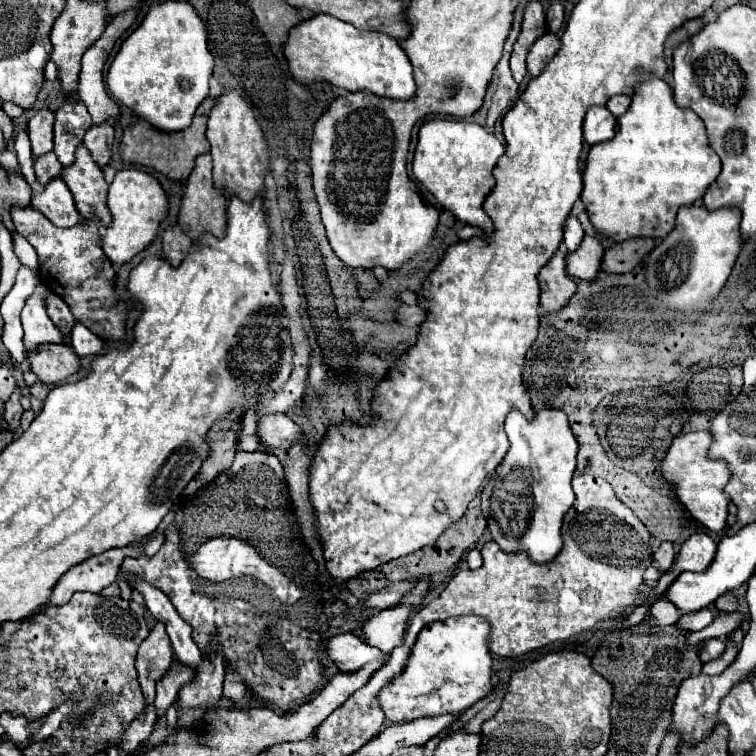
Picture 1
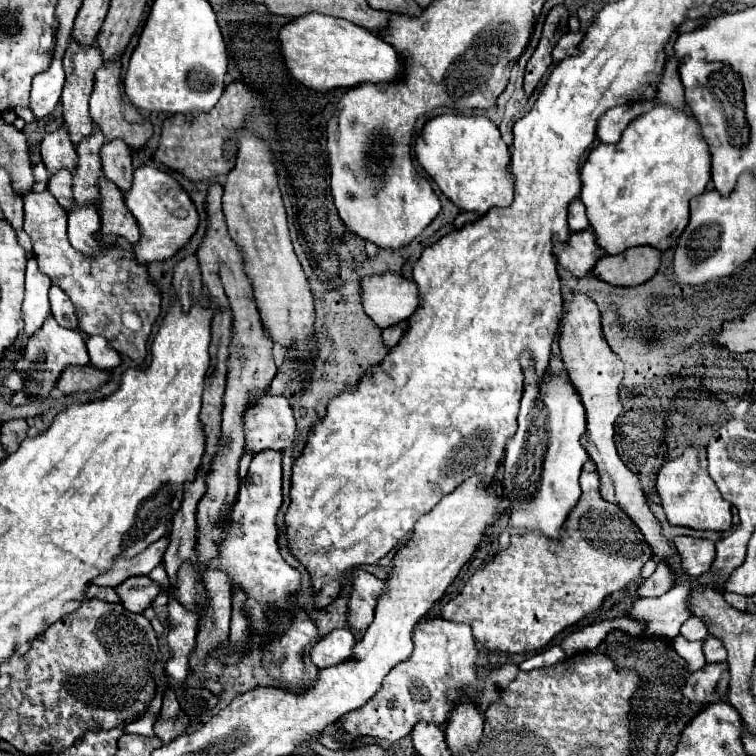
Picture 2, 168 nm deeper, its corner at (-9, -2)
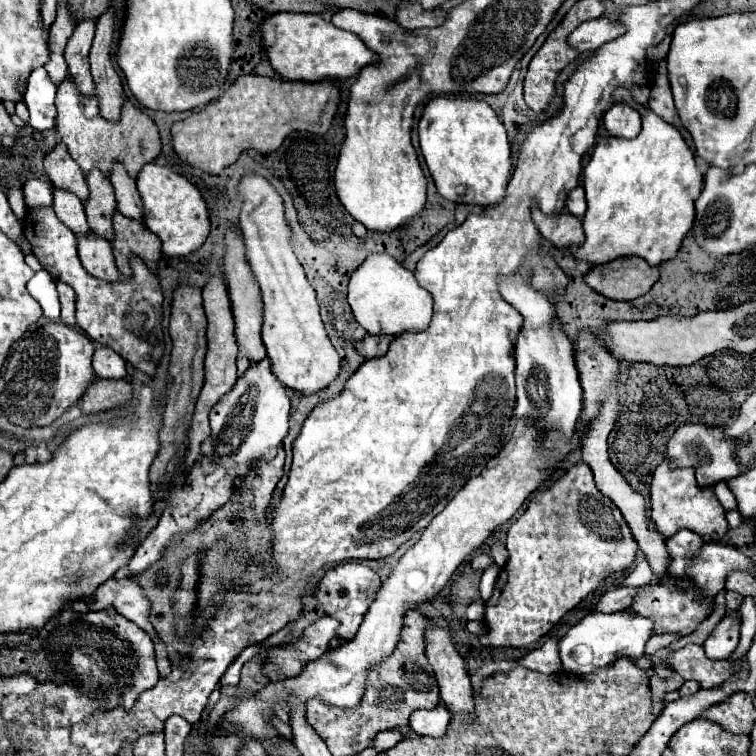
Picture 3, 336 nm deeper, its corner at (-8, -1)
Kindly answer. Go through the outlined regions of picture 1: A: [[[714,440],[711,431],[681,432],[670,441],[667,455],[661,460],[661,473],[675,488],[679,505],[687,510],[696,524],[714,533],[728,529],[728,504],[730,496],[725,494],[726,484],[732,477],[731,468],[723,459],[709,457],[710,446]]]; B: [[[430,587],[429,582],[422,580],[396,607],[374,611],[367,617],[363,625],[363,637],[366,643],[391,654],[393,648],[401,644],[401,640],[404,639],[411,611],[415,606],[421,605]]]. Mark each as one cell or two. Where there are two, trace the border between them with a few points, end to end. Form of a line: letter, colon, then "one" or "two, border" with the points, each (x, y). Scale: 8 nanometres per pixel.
A: one
B: one

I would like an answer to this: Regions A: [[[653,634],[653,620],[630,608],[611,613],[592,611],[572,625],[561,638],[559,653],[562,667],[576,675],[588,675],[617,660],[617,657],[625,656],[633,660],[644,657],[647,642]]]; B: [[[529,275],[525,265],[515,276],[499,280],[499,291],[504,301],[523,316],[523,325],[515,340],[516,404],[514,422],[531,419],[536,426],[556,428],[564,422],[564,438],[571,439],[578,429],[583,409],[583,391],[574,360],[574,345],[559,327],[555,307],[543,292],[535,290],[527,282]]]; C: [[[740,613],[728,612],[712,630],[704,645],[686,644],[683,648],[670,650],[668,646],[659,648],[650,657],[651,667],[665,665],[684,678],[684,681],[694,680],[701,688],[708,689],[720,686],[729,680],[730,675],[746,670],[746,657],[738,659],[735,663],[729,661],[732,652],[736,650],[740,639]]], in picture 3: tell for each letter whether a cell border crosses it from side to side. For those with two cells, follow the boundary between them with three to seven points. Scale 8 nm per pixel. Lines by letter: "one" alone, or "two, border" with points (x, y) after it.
A: one
B: one
C: two, border (703, 646), (704, 653), (708, 657), (712, 659), (728, 659)

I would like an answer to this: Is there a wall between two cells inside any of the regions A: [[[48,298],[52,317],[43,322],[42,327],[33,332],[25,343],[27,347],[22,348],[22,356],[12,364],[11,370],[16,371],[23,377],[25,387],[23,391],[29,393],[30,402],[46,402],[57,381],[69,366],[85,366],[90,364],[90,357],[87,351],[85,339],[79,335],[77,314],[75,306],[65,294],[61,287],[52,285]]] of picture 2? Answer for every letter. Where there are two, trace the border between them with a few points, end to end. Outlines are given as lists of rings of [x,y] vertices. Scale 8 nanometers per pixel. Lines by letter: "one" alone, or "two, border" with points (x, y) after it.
A: two, border (52, 315), (62, 326), (77, 330)

